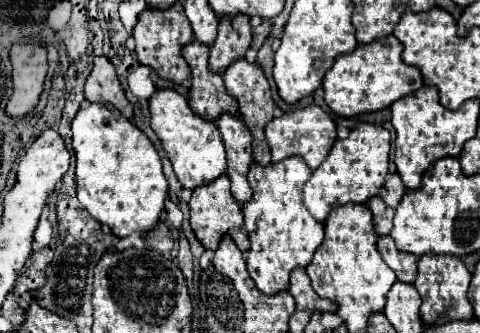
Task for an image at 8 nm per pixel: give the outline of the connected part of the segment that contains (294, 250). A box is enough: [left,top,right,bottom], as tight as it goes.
[242,158,324,296]

